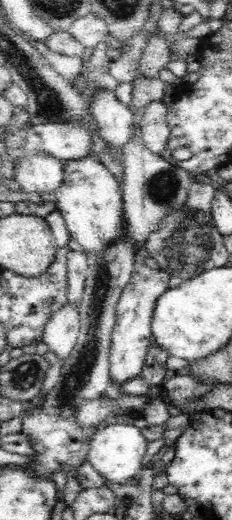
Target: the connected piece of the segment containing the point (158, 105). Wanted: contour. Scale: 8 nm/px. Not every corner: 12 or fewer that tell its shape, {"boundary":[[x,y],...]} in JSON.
{"boundary":[[151,101],[141,119],[142,140],[151,153],[167,147],[167,106]]}

